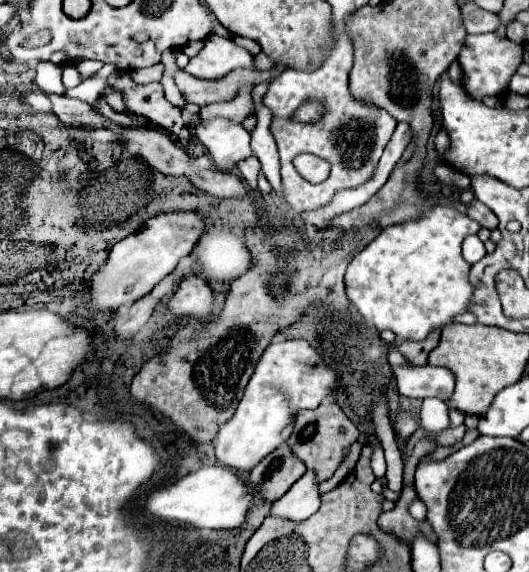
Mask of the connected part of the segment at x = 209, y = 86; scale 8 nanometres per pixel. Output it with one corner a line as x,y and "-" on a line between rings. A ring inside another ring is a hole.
177,71
177,73
175,73
175,83
177,83
177,87
179,87
179,91
183,93
183,97
185,97
187,103
207,105
207,103
213,103
213,101
225,101
225,99
235,97
237,87
241,87
243,83
257,85
257,83
269,81
271,75
273,75
273,71
256,71
254,74
250,73
251,71
233,71
233,73
229,73
227,77
223,77
223,79
219,79
219,81
201,81
201,79
191,77
191,75
185,73
185,71

